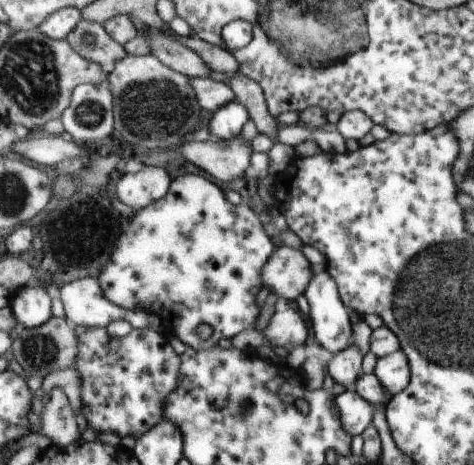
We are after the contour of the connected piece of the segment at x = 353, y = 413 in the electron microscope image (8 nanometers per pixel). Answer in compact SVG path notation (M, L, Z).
M347 390L333 396L333 403L338 410L338 418L344 432L347 432L350 438L361 436L372 420L371 403L362 400L354 391Z

